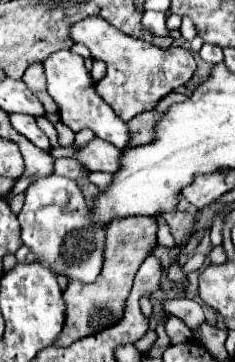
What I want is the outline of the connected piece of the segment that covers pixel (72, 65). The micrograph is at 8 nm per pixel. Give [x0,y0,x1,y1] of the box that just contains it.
[44,51,128,149]

